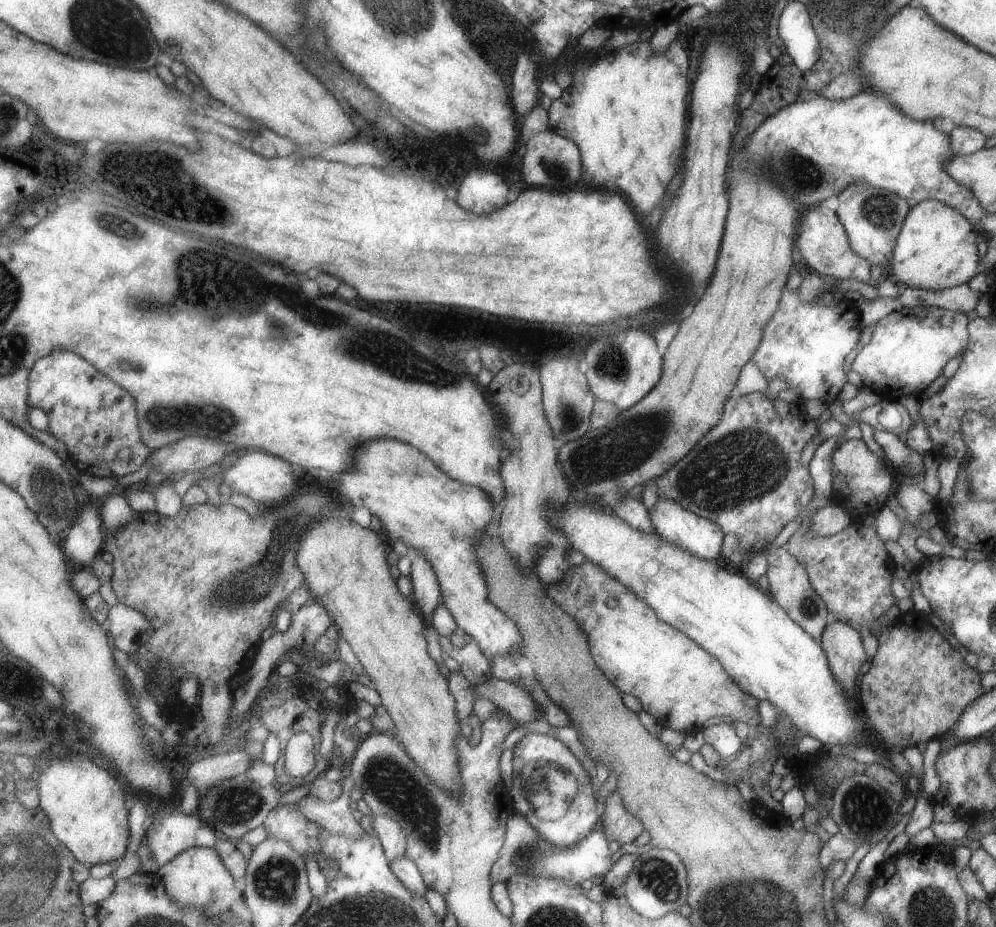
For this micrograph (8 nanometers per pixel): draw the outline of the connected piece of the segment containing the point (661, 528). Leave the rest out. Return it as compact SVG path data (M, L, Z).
M658 498L658 502L654 504L652 510L648 511L648 514L650 514L650 520L654 524L654 530L662 540L680 546L680 548L692 552L692 556L698 556L702 560L726 564L722 557L724 532L717 523L693 514L674 500L666 500L666 498Z

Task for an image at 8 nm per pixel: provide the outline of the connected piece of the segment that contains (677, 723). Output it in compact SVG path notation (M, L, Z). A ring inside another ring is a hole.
M594 562L570 568L566 578L556 584L547 584L548 594L566 610L584 624L584 630L590 634L592 657L600 671L619 689L620 693L634 695L642 704L644 711L652 715L661 727L680 730L686 734L698 733L710 718L730 716L734 722L746 723L751 731L761 726L759 702L744 693L724 666L712 654L705 652L690 640L678 628L666 624L656 616L656 610L644 600L636 596L630 588L626 588L614 576L608 576L604 568Z

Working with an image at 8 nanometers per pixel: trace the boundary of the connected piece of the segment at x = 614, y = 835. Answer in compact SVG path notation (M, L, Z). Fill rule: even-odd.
M617 790L610 792L605 806L601 816L604 820L603 832L607 840L609 842L618 841L622 845L635 843L645 828L639 817L634 816L634 814L628 812L627 808L624 808L620 792L617 792Z

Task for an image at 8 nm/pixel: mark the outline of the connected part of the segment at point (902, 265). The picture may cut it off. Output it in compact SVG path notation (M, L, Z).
M924 200L912 207L904 220L887 275L908 287L930 291L968 284L980 271L977 235L972 224L958 210L938 200Z

